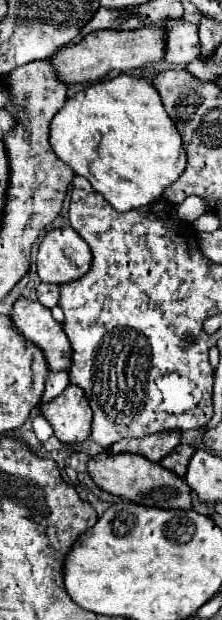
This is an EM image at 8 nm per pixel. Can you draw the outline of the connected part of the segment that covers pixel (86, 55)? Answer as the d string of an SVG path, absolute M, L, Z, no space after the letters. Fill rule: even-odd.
M156 23L136 31L94 31L86 35L80 43L62 47L48 59L48 63L54 67L60 81L70 85L70 83L100 81L110 73L110 69L118 73L134 71L150 63L162 61L162 57L164 57L164 23Z

